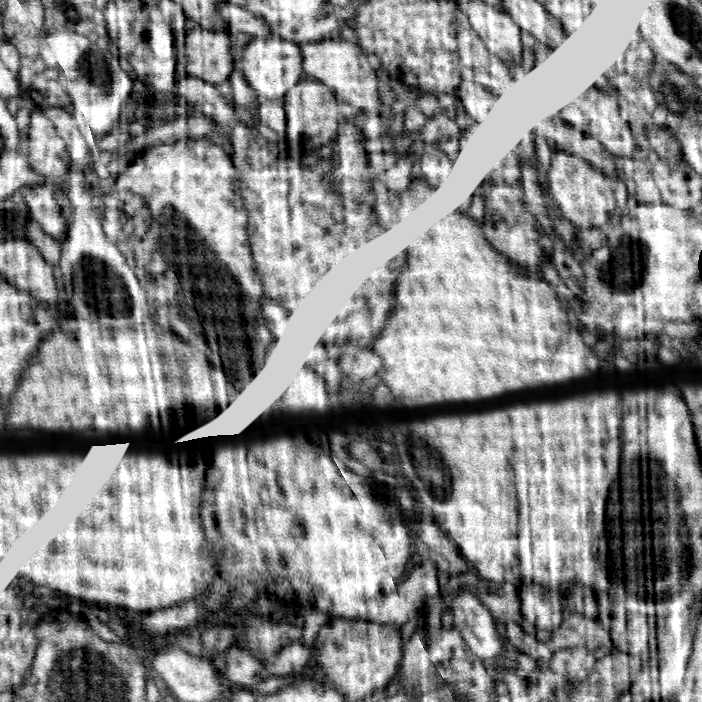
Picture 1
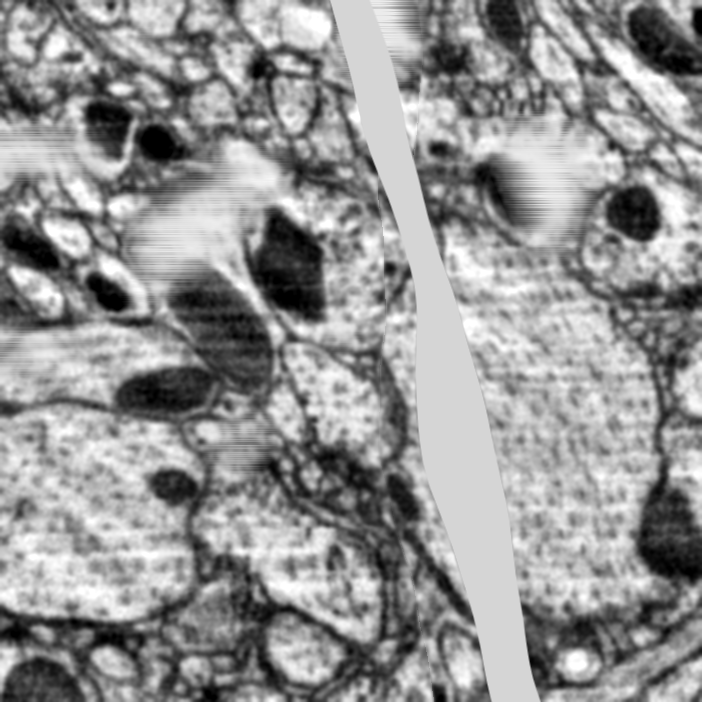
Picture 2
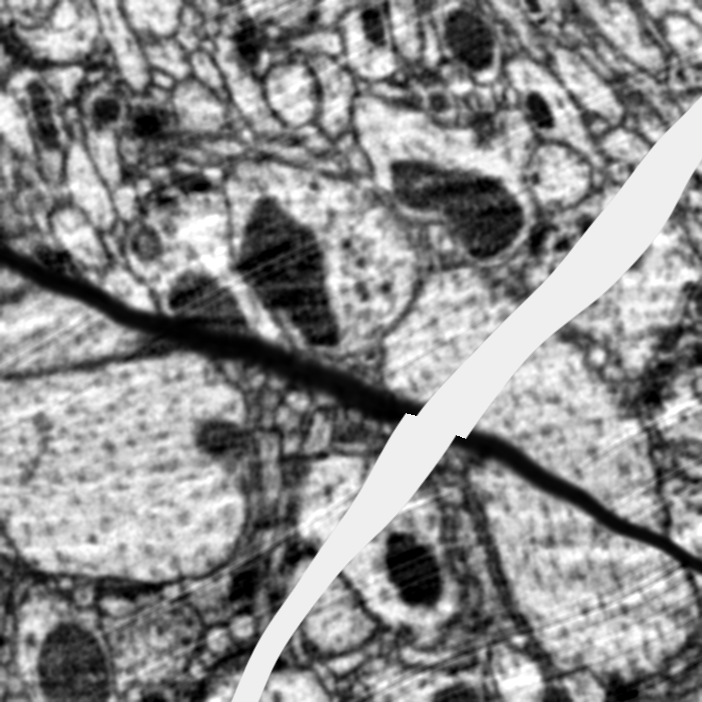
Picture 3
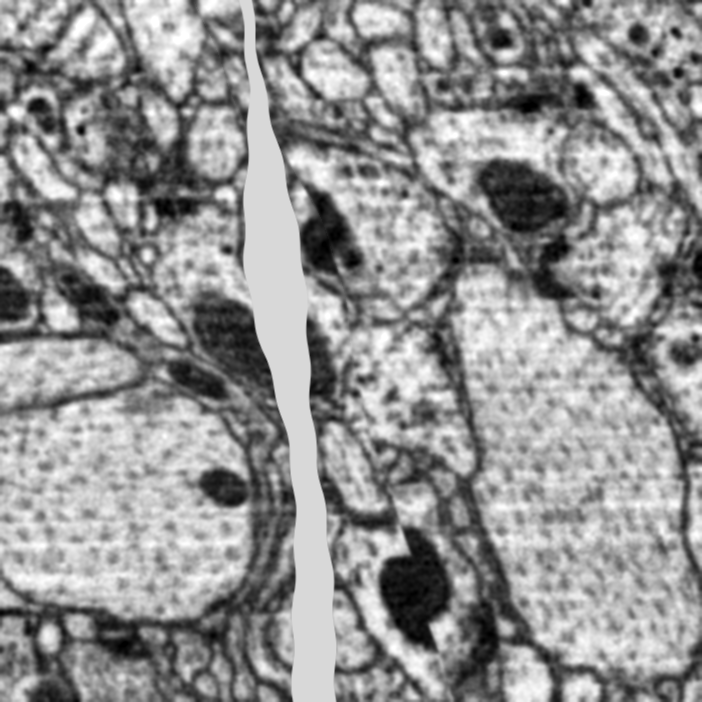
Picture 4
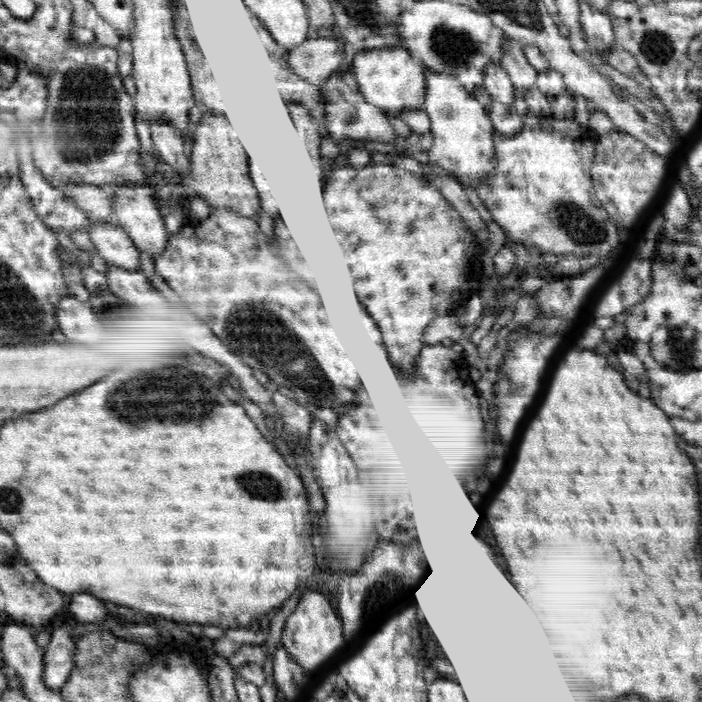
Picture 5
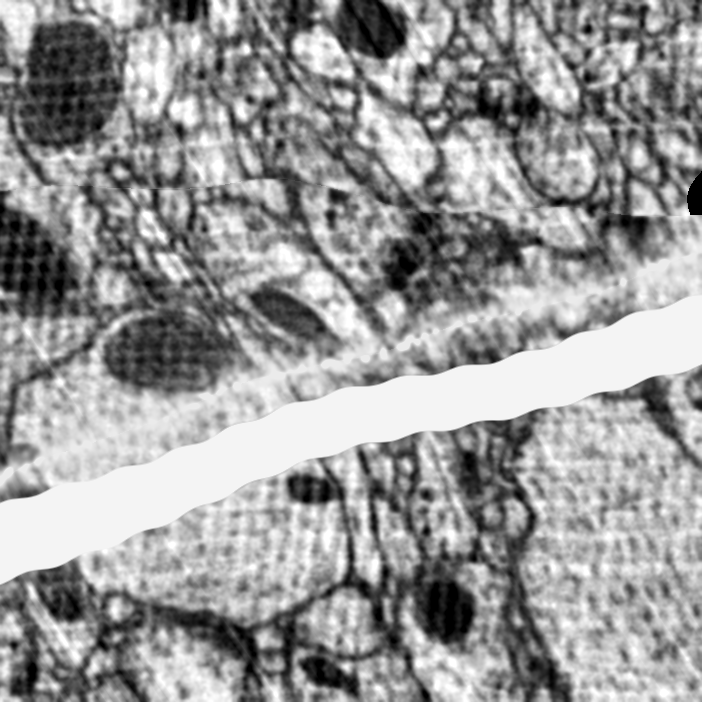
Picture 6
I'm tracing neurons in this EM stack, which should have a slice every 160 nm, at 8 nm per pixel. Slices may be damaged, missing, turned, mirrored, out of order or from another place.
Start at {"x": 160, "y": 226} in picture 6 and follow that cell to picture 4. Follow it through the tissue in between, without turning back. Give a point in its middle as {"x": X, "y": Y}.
{"x": 90, "y": 214}

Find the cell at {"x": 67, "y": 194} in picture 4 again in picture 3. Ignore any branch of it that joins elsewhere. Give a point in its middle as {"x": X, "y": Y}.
{"x": 6, "y": 114}

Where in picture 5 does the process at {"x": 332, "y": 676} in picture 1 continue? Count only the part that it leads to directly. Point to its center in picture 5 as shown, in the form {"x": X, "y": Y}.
{"x": 315, "y": 639}

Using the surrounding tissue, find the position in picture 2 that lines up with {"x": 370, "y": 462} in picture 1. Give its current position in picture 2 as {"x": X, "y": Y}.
{"x": 346, "y": 518}

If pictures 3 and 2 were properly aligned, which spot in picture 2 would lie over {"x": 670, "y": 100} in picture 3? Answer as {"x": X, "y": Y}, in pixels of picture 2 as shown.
{"x": 693, "y": 86}

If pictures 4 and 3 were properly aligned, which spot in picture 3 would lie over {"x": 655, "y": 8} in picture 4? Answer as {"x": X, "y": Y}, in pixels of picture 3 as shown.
{"x": 610, "y": 25}

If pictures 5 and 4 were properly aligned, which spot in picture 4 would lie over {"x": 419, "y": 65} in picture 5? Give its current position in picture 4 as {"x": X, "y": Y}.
{"x": 372, "y": 58}

